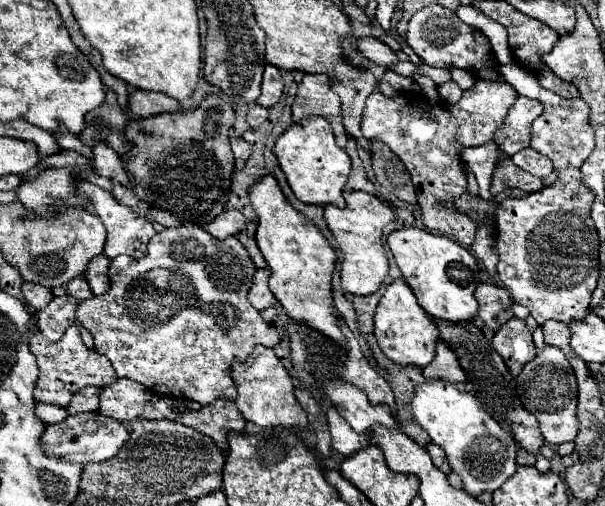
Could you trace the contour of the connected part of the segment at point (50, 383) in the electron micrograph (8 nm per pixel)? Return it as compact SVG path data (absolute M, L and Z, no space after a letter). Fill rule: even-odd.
M70 326L64 334L64 340L70 340L70 344L50 342L42 334L32 334L30 338L40 340L38 344L32 344L32 354L36 356L36 362L40 368L36 388L34 388L34 398L40 402L56 404L56 406L68 406L68 402L76 394L76 390L80 390L84 386L102 388L102 386L112 384L118 378L114 368L112 368L112 362L106 356L96 354L96 350L90 350L84 346L78 326Z

